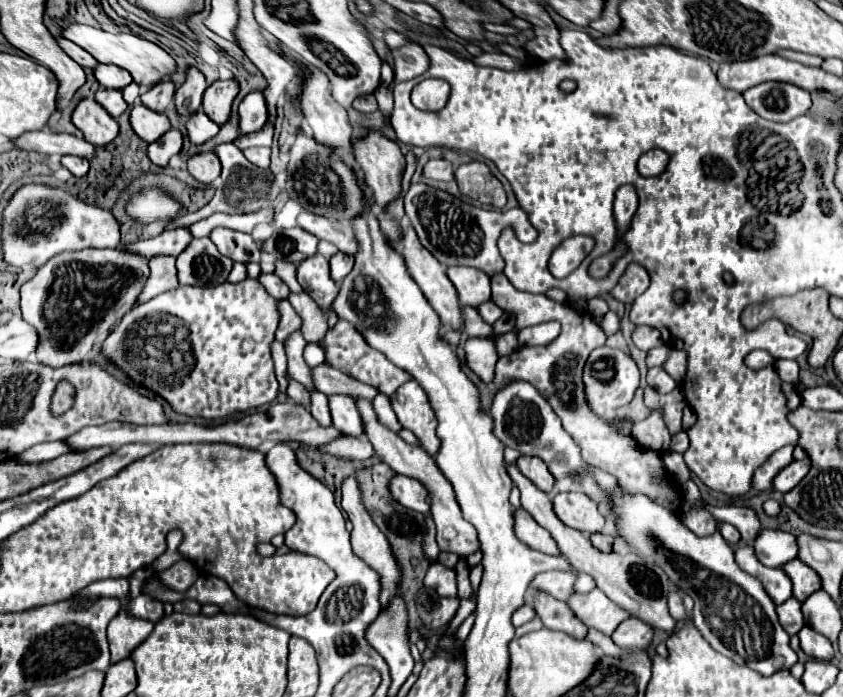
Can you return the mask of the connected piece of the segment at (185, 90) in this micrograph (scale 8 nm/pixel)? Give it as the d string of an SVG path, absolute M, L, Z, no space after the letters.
M189 68L185 84L175 92L175 108L179 116L193 116L199 112L203 102L203 92L207 84L199 70Z

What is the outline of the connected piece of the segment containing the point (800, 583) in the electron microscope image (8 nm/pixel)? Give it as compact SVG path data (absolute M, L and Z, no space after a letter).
M791 560L787 564L781 566L781 570L789 576L789 580L793 582L793 596L803 602L809 594L813 594L815 590L821 588L821 580L819 576L813 572L813 568L809 568L807 564L803 564L801 560Z

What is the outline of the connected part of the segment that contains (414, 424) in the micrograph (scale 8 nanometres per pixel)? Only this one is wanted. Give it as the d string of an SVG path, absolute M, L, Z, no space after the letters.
M409 380L401 388L397 388L397 392L389 400L401 426L411 430L419 438L421 446L431 456L435 456L439 448L439 438L435 434L437 418L431 412L429 400L421 386L415 380Z

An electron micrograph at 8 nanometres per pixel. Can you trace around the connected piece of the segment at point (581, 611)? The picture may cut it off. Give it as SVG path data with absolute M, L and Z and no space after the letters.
M599 588L585 596L573 594L567 604L583 620L585 626L593 626L605 636L611 636L615 628L629 616L629 612L615 606Z

